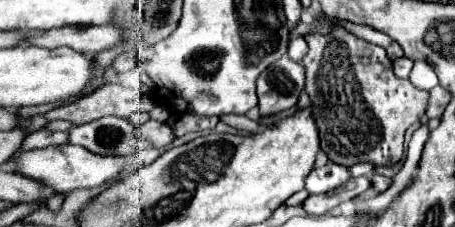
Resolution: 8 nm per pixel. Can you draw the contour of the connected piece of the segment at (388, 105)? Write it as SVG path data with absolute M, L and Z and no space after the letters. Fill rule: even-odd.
M331 28L329 34L311 32L305 34L309 52L303 58L305 66L305 92L315 108L315 120L319 126L323 152L341 166L353 166L357 162L371 162L375 166L393 166L403 158L405 132L409 126L421 120L427 110L429 92L415 88L409 80L401 80L393 74L393 64L381 46L365 42L345 28Z

